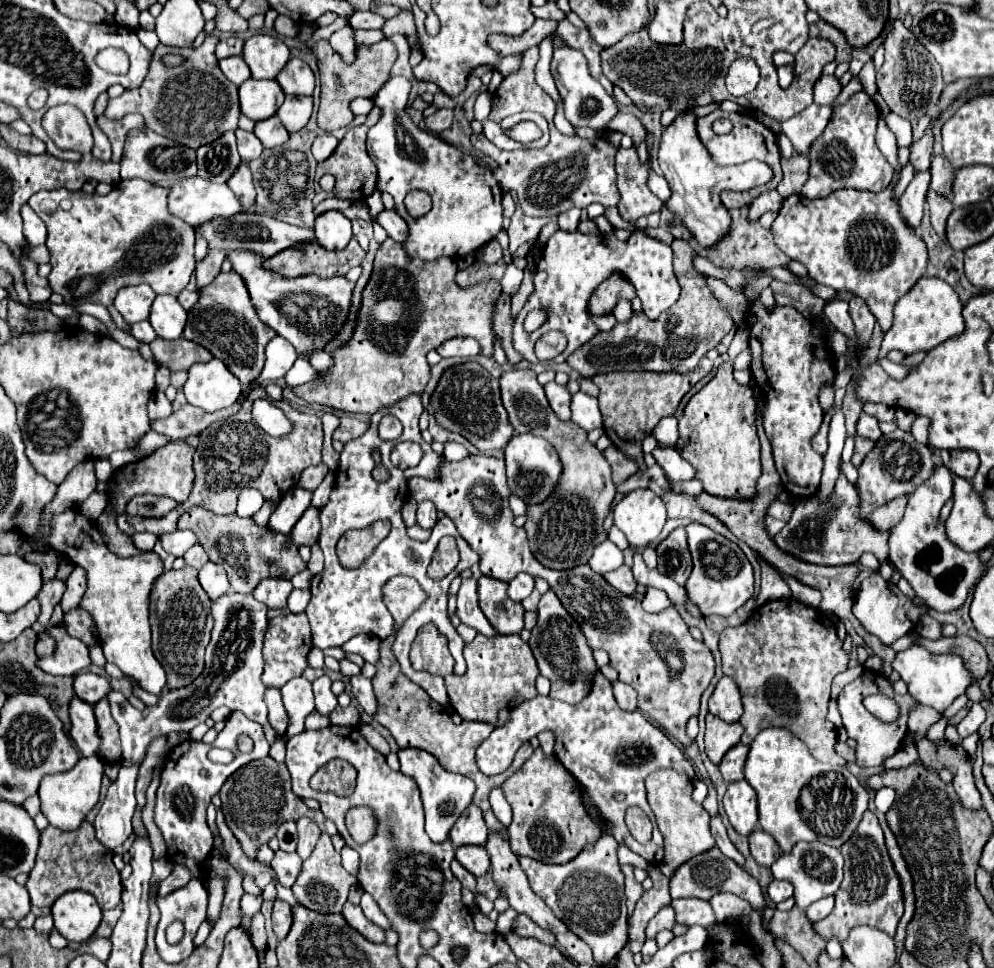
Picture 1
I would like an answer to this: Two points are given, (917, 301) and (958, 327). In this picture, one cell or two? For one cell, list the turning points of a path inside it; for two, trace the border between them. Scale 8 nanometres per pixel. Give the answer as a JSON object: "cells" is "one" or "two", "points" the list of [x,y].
{"cells":"one","points":[[921,305],[931,308]]}

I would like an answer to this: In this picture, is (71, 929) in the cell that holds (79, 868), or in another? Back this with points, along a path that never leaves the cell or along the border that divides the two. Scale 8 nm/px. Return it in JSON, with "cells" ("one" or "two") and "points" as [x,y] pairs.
{"cells":"two","points":[[51,907],[54,904],[55,898],[57,896],[63,895],[68,891],[80,890],[91,893],[96,898],[97,904],[100,906],[101,910]]}

